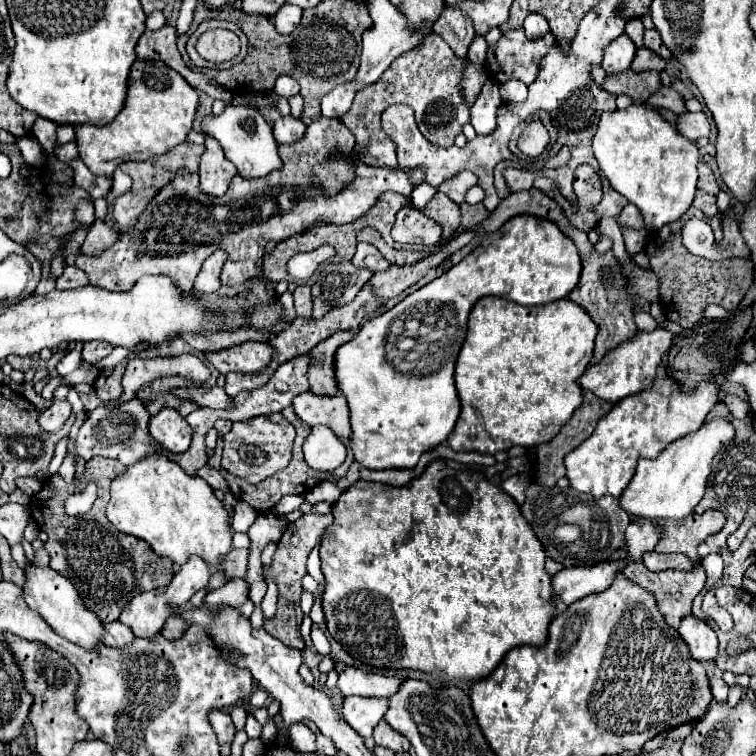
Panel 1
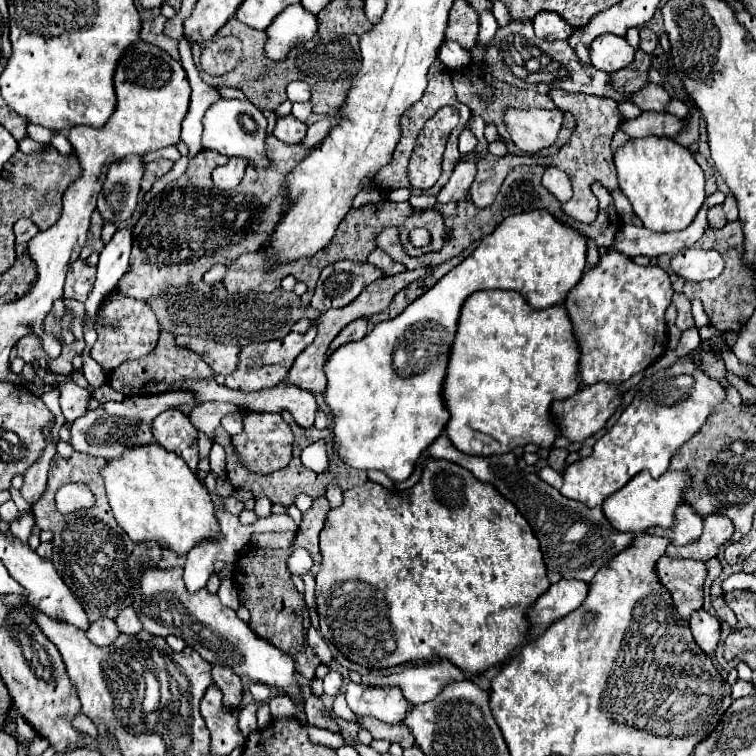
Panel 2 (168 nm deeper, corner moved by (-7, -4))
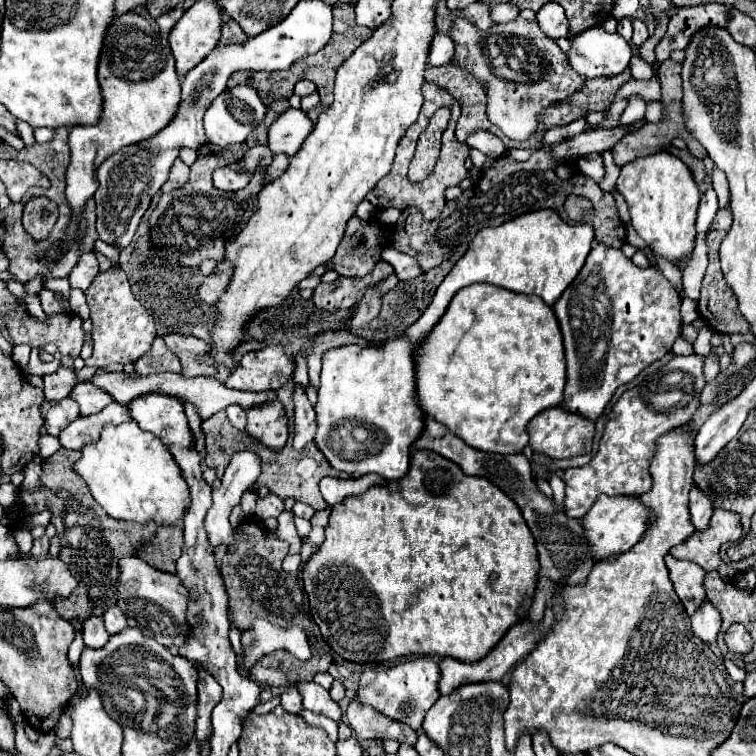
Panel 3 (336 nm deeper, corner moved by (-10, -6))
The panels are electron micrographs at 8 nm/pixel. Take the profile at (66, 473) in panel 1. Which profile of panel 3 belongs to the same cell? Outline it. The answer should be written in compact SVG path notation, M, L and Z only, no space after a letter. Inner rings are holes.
M52 435L40 437L40 457L48 459L48 457L54 455L60 447L62 447L62 445L60 445L60 439L58 439L58 437L52 437Z

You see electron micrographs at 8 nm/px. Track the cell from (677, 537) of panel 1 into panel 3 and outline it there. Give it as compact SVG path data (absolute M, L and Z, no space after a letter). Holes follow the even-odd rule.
M716 509L710 527L706 531L696 531L690 539L670 549L676 559L692 561L704 571L718 571L724 581L734 581L736 571L720 559L720 547L728 541L738 541L742 535L740 517L726 509Z

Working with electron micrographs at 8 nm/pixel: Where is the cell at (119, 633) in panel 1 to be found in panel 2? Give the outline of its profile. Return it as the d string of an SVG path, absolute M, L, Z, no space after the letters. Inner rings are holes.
M97 619L89 625L85 635L91 643L95 643L99 647L105 647L105 645L111 645L119 637L119 631L117 631L113 619Z

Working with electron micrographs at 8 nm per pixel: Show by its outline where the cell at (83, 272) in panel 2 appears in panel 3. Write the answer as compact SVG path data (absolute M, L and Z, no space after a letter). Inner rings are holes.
M94 251L84 253L70 273L70 287L86 291L92 285L94 277L98 277L98 273L100 273L100 267L98 267L96 253Z

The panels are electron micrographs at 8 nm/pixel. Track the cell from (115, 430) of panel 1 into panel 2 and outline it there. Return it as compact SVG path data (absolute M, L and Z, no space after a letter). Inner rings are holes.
M169 391L167 395L141 395L141 397L125 397L121 403L109 401L99 405L95 411L87 411L83 417L71 423L71 447L81 453L89 453L103 459L115 459L123 453L123 449L133 445L151 443L151 421L171 409L181 405L199 405L201 401L191 395L191 391Z

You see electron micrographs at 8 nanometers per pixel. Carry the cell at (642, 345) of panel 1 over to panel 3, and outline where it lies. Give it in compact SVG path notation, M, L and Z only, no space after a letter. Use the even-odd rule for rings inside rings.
M550 407L550 409L544 409L542 413L538 413L538 417L534 417L528 423L528 433L530 433L528 445L534 451L546 453L548 457L554 457L554 459L566 459L566 457L584 455L584 453L592 451L596 423L578 415L578 413L570 413L564 407Z

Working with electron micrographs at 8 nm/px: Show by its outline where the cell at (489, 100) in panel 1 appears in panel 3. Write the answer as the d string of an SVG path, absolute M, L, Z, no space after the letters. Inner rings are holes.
M478 131L478 133L470 135L470 137L466 139L466 145L468 145L468 147L474 147L474 149L478 149L478 151L482 151L484 155L494 157L494 159L502 157L504 151L506 151L502 139L496 137L494 133L490 133L490 131Z

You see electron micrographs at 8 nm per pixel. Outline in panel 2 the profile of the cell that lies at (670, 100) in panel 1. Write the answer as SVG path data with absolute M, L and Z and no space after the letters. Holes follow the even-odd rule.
M647 83L647 87L641 87L639 91L635 91L629 97L629 101L633 101L641 111L665 111L671 97L661 85Z

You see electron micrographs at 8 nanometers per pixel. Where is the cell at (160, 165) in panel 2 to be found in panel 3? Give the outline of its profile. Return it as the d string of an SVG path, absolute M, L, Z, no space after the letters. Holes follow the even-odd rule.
M176 159L174 165L172 165L172 169L170 169L170 177L168 177L168 181L162 185L160 191L162 191L162 193L170 193L170 191L182 187L182 185L188 181L189 174L190 168L188 165L184 165L182 159Z

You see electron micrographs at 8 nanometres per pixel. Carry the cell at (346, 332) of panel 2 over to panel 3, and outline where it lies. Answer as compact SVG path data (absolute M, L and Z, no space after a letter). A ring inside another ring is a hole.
M390 275L388 279L384 279L378 287L372 287L366 291L366 295L362 297L362 301L356 305L354 317L350 319L350 329L364 329L370 325L370 321L374 317L378 317L378 309L380 309L380 299L386 291L394 289L398 283L396 275Z

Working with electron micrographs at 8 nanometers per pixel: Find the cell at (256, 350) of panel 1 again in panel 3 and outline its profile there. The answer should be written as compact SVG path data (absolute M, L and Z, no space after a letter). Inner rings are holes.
M164 335L164 343L180 357L182 361L182 375L186 377L198 377L198 375L206 375L206 377L216 377L218 369L214 365L206 365L200 363L200 357L206 357L206 353L210 351L208 343L204 343L198 337L192 335Z

